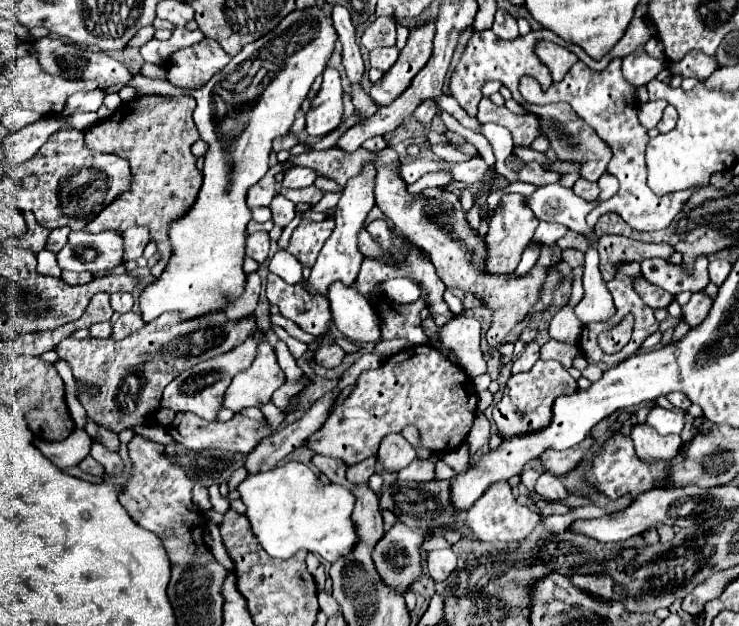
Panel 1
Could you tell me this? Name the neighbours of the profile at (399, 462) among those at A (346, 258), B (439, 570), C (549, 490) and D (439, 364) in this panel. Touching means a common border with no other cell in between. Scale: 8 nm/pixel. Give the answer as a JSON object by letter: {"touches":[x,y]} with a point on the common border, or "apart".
{"A":"apart","B":"apart","C":"apart","D":{"touches":[382,438]}}

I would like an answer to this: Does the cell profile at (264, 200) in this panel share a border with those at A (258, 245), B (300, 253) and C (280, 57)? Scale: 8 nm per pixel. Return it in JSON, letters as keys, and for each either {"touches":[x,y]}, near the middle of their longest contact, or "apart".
{"A":"apart","B":"apart","C":{"touches":[252,186]}}

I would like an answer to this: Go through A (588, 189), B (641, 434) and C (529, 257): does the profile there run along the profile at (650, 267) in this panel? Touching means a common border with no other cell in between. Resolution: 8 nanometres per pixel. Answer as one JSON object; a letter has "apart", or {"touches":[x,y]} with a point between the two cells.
{"A":"apart","B":"apart","C":"apart"}

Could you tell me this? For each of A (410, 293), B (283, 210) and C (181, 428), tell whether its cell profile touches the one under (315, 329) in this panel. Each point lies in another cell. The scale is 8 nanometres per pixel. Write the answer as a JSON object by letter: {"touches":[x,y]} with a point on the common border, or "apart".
{"A":"apart","B":"apart","C":"apart"}

